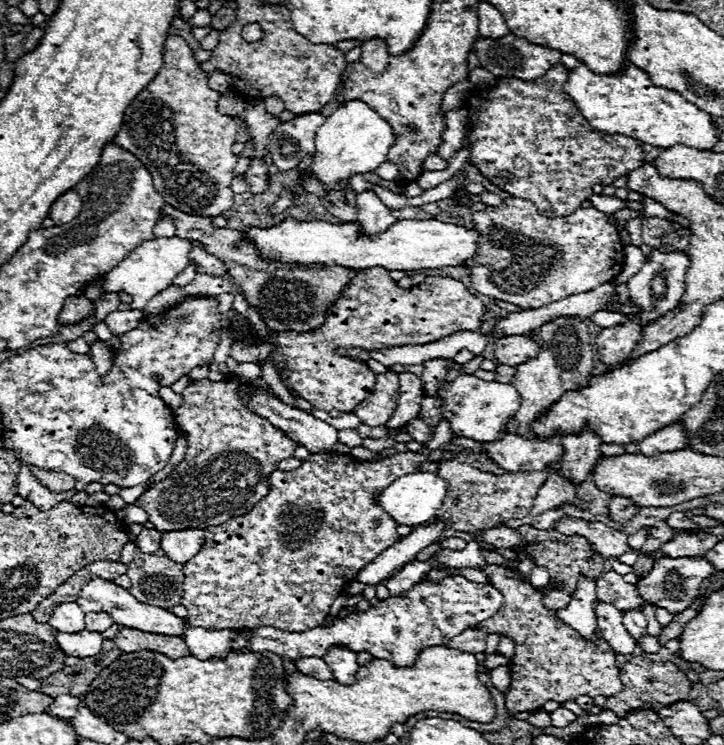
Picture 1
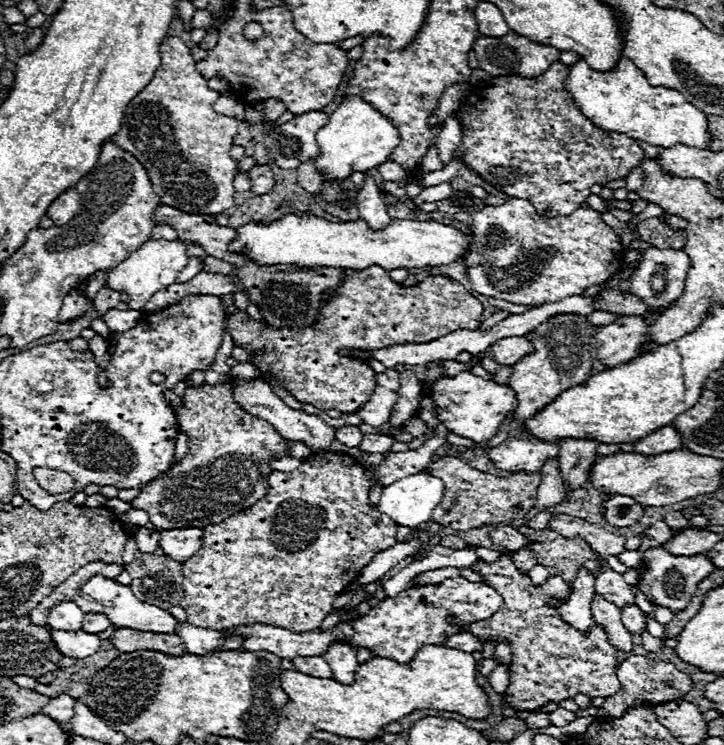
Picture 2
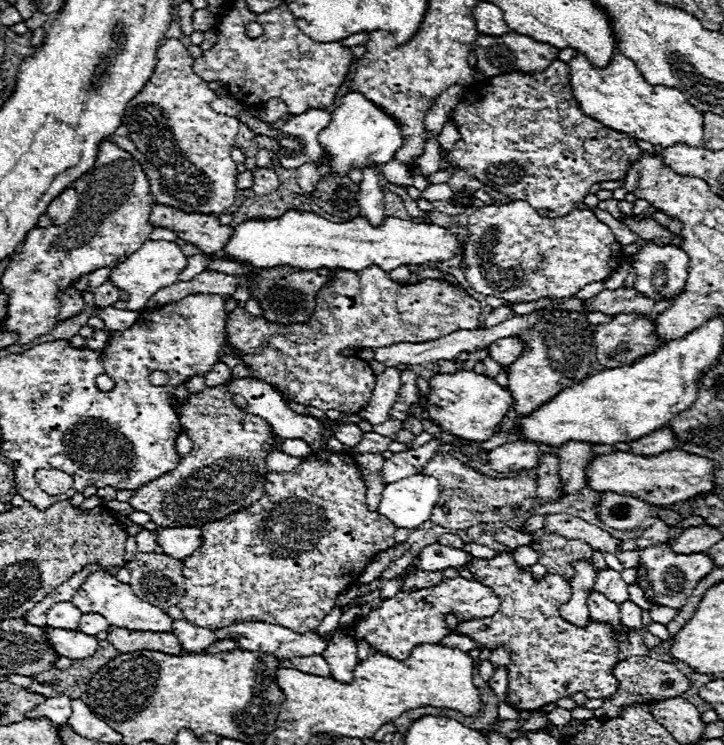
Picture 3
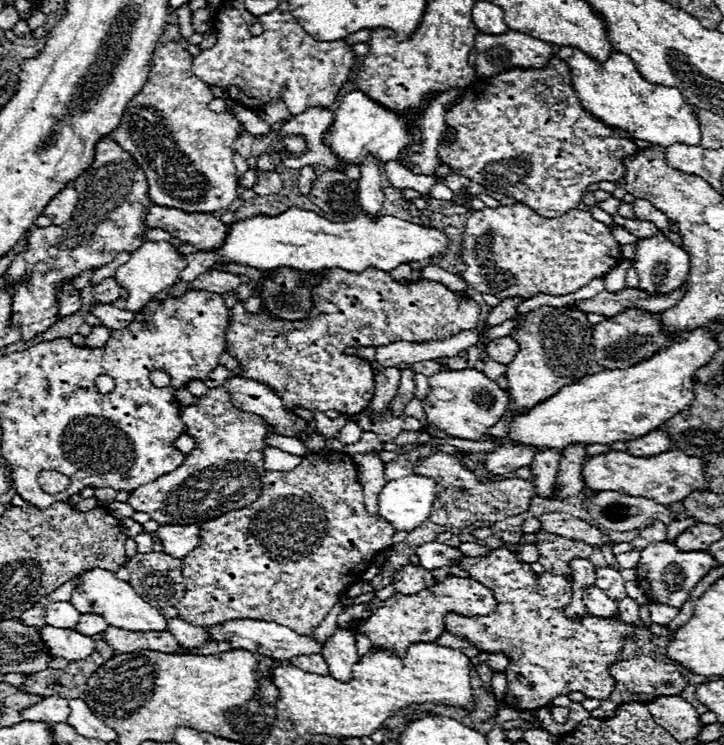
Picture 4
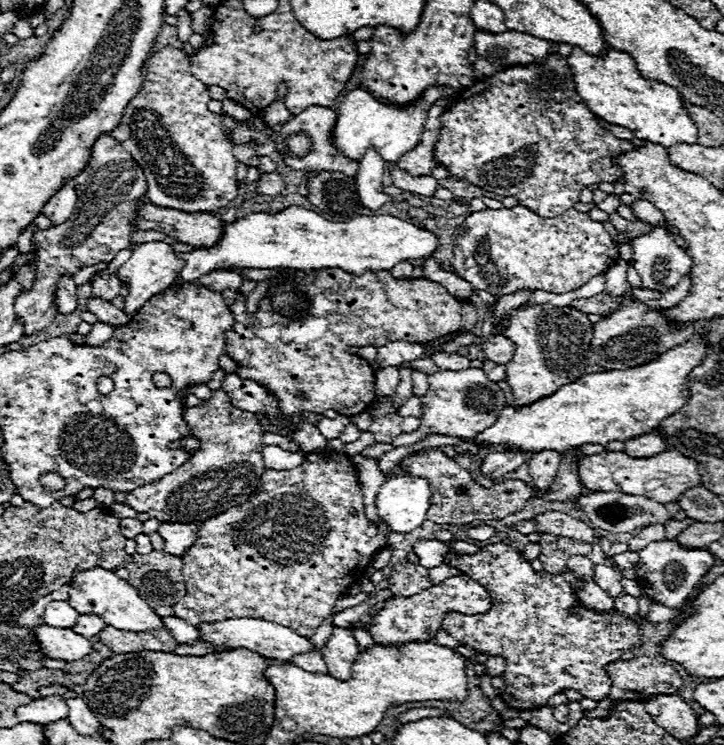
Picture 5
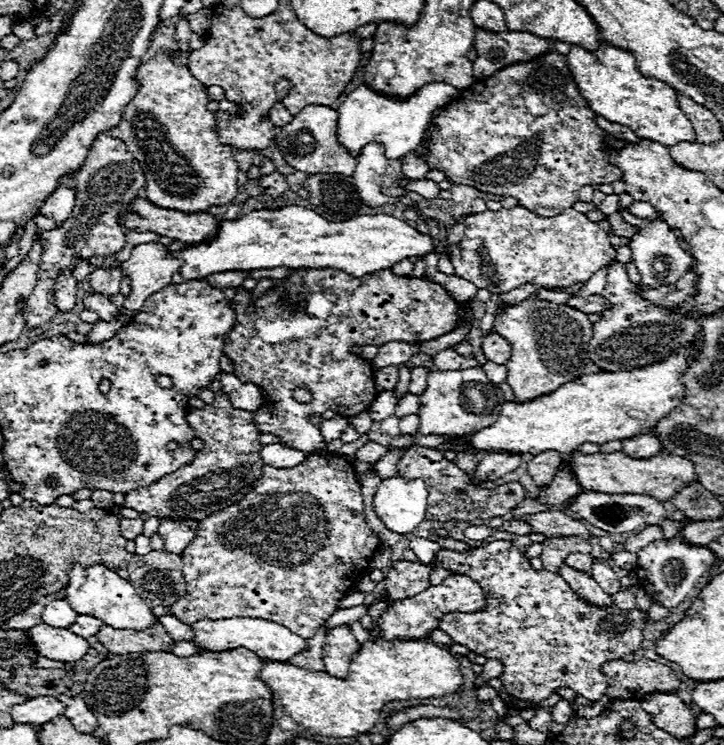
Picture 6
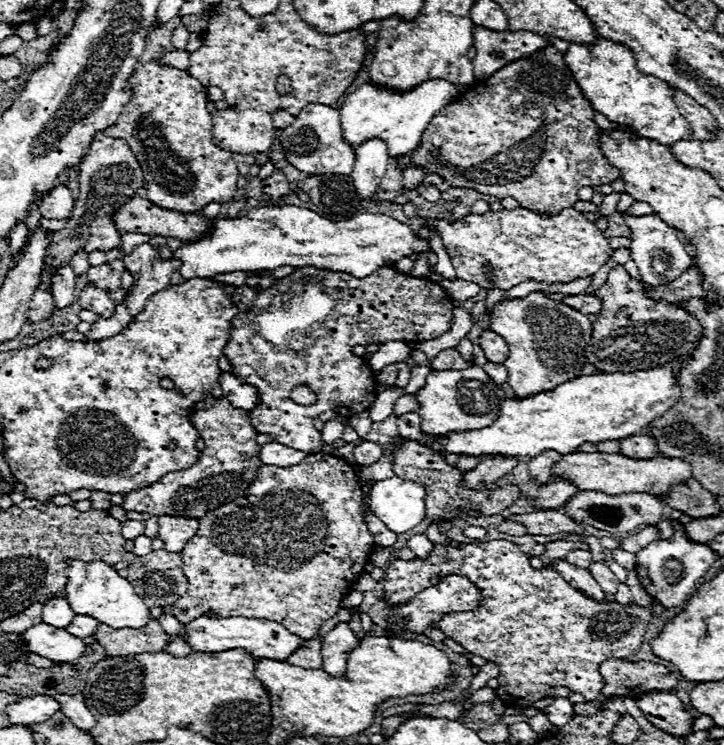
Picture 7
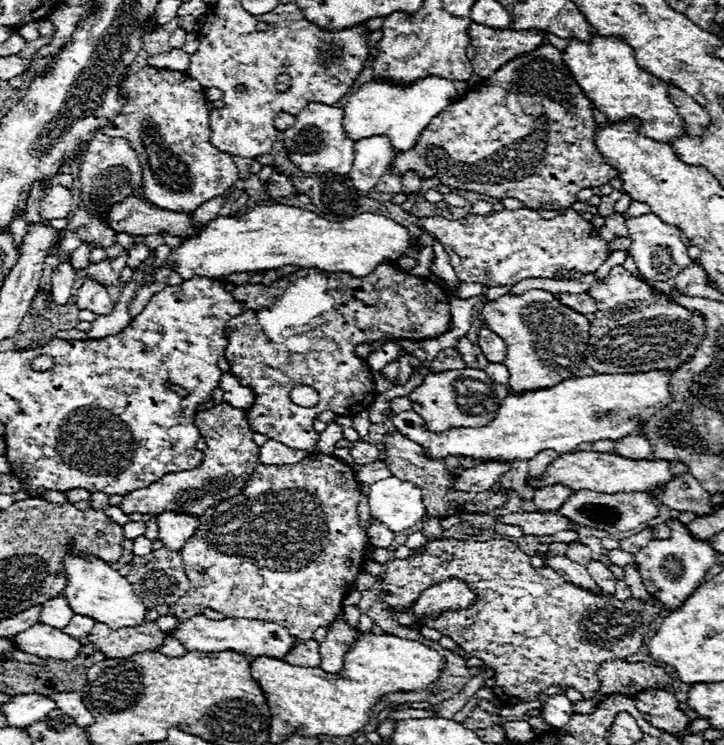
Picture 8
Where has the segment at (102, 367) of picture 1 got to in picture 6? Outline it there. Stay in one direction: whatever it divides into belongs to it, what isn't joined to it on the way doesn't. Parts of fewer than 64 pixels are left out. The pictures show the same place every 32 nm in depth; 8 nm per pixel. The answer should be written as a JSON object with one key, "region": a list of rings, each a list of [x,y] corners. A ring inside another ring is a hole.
{"region":[[[118,308],[120,310],[120,316],[118,320],[112,320],[112,322],[104,322],[104,320],[98,320],[92,324],[92,330],[86,334],[86,342],[90,344],[100,344],[108,338],[112,338],[120,328],[124,328],[126,324],[132,322],[132,318],[126,314],[124,308]]]}

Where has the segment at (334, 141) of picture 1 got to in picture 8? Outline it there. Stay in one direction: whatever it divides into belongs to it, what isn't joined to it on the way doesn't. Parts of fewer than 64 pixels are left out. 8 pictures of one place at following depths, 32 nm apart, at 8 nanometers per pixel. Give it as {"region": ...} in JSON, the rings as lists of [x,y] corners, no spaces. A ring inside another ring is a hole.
{"region":[[[440,76],[414,80],[408,86],[394,84],[388,80],[370,80],[364,86],[360,86],[360,90],[350,94],[344,106],[346,110],[344,128],[354,142],[360,138],[376,136],[376,134],[386,134],[390,136],[396,152],[410,150],[416,144],[416,138],[420,136],[420,132],[434,120],[434,116],[438,116],[456,98],[458,98],[458,92],[454,88],[454,82]]]}

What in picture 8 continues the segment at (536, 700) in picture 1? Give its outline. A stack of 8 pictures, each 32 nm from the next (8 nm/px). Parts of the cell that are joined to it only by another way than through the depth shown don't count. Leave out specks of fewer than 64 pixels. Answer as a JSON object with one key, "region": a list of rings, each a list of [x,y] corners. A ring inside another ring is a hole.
{"region":[[[456,538],[426,540],[426,544],[424,544],[424,548],[422,548],[420,552],[414,552],[414,550],[412,550],[412,556],[410,556],[410,558],[388,562],[386,574],[384,574],[382,580],[380,580],[380,600],[382,600],[382,604],[392,612],[392,618],[394,618],[400,626],[410,626],[410,624],[416,622],[414,612],[410,612],[410,606],[416,604],[418,596],[420,596],[426,588],[432,588],[434,584],[440,584],[442,580],[448,580],[448,578],[466,580],[466,584],[470,584],[470,588],[474,588],[474,594],[476,594],[474,604],[472,604],[470,608],[462,608],[462,610],[446,610],[446,612],[442,612],[440,616],[436,616],[436,618],[422,618],[422,624],[428,626],[428,628],[438,630],[440,634],[444,634],[444,636],[448,636],[448,638],[452,638],[462,650],[466,650],[468,656],[480,658],[480,660],[482,660],[482,666],[480,666],[480,668],[492,668],[492,670],[496,670],[496,674],[494,674],[494,678],[492,678],[492,680],[496,680],[492,692],[494,692],[494,696],[500,700],[502,706],[512,706],[512,704],[518,704],[518,702],[532,702],[532,700],[536,700],[536,696],[538,696],[540,690],[546,690],[546,688],[550,688],[550,686],[570,686],[570,688],[578,690],[584,698],[592,698],[594,692],[596,692],[598,686],[600,686],[600,684],[598,684],[598,676],[596,676],[598,664],[602,664],[602,662],[606,662],[606,660],[610,660],[610,658],[612,658],[612,660],[626,660],[628,656],[636,654],[636,652],[640,650],[640,646],[644,644],[642,640],[646,640],[646,634],[648,634],[648,628],[646,628],[646,626],[650,626],[650,624],[666,610],[666,606],[664,606],[658,598],[654,598],[654,596],[650,596],[648,602],[636,600],[636,598],[632,598],[632,596],[630,596],[630,600],[624,600],[624,602],[622,602],[622,600],[614,598],[612,594],[592,594],[590,590],[586,590],[586,588],[582,588],[582,586],[576,586],[576,584],[566,582],[566,580],[564,580],[562,576],[558,576],[552,568],[534,568],[534,566],[530,566],[530,556],[526,556],[514,542],[508,542],[508,540],[470,542],[470,540],[456,540]],[[606,620],[608,620],[608,622],[606,622]],[[594,634],[606,634],[606,640],[602,640],[602,638],[598,638],[598,636],[594,636]]]}

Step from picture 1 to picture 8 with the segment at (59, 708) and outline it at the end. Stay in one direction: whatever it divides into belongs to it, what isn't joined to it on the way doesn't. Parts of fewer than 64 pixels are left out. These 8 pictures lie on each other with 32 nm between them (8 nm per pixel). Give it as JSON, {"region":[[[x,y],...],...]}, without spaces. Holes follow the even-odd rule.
{"region":[[[16,694],[10,696],[6,704],[2,704],[2,714],[6,716],[6,724],[12,728],[26,728],[36,720],[44,718],[52,712],[56,704],[42,694]]]}

